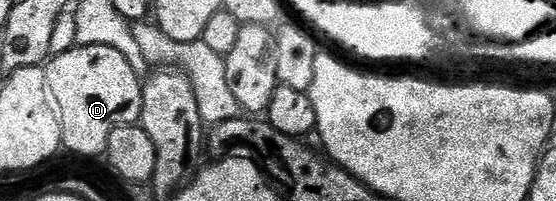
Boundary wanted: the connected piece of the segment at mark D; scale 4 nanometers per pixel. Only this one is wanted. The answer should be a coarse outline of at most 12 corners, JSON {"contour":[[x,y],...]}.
{"contour":[[78,44],[45,65],[62,146],[101,157],[141,121],[120,50]]}

